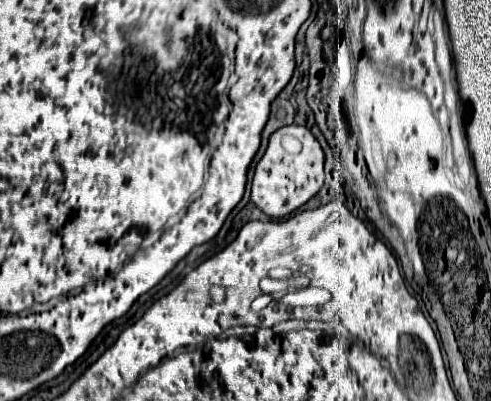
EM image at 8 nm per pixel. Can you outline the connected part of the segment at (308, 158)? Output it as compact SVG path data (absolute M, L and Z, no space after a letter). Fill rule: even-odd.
M290 124L278 128L268 142L266 154L256 166L254 180L252 180L250 200L256 204L262 212L266 212L272 218L284 218L302 204L306 204L312 196L318 194L318 190L324 184L324 152L314 138L314 134L306 126ZM292 136L298 140L298 150L288 150L284 144L284 138Z

